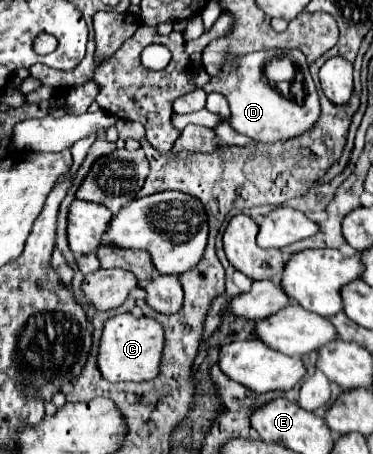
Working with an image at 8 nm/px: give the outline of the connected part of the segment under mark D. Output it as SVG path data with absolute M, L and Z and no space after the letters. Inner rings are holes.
M267 50L267 52L247 54L245 58L227 58L225 70L221 70L219 76L211 78L207 82L207 86L203 86L203 90L205 92L221 92L229 100L231 128L235 132L245 134L245 136L253 138L255 142L263 142L263 144L285 142L285 140L291 140L291 138L297 138L297 136L309 132L321 114L317 90L315 90L311 76L309 76L309 66L305 62L305 56L297 50ZM283 56L287 56L305 76L305 86L303 86L305 100L303 102L295 102L295 100L281 96L281 92L277 92L265 80L265 66L273 58L283 58Z

